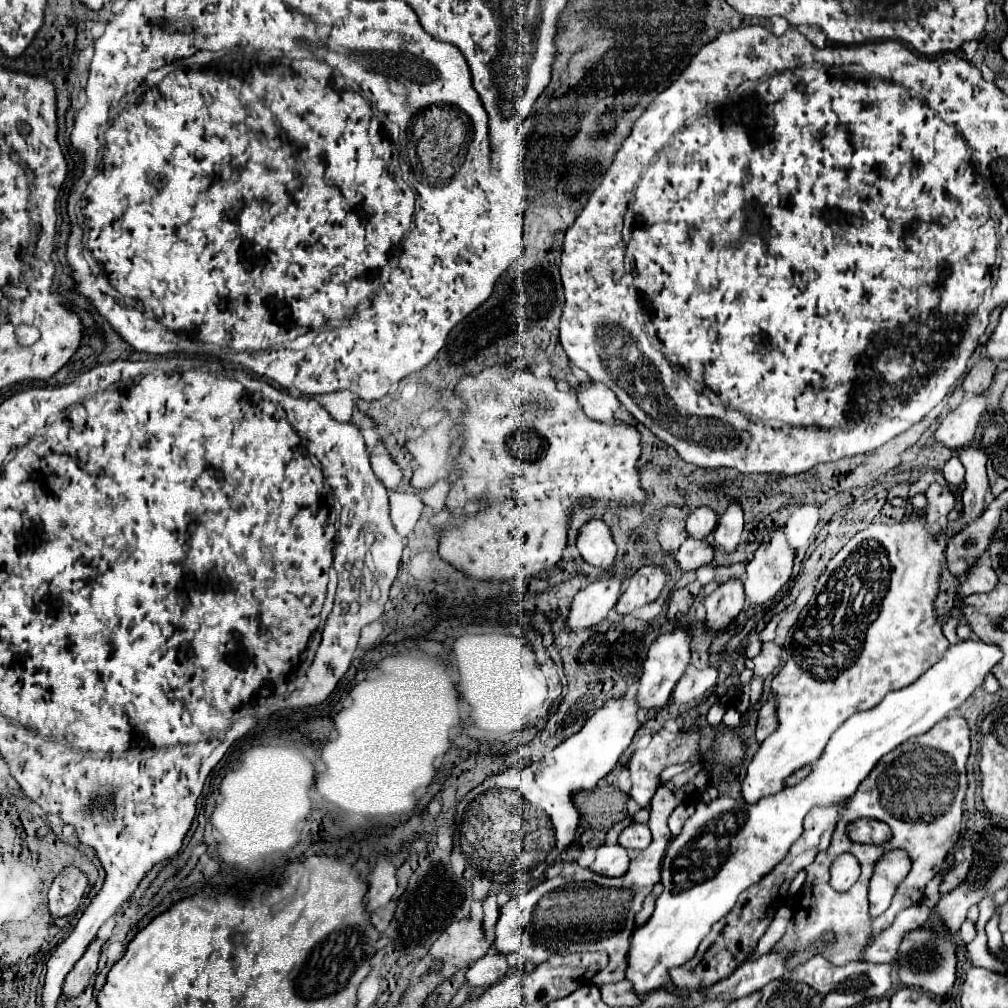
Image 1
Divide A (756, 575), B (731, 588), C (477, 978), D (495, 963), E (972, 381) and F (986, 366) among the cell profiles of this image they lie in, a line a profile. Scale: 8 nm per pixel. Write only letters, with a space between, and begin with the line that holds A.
A
B
C D
E F

